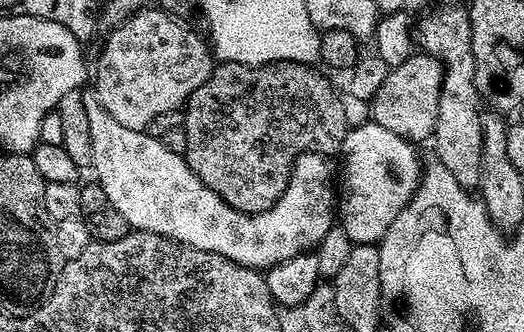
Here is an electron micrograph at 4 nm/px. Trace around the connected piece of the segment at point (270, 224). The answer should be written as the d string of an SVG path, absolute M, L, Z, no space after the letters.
M96 97L85 100L87 122L91 128L91 153L93 154L92 174L100 183L103 193L111 200L111 205L127 217L130 228L139 231L150 231L156 235L165 235L176 243L182 243L195 249L207 249L227 257L244 267L268 269L277 263L287 261L296 255L306 254L316 248L321 238L335 226L335 171L329 168L330 160L318 151L304 151L293 163L291 177L287 181L287 189L266 211L254 215L227 205L214 191L207 189L199 177L187 165L185 156L171 153L160 138L146 134L145 131L127 129L127 125L119 125L103 105L99 105Z

